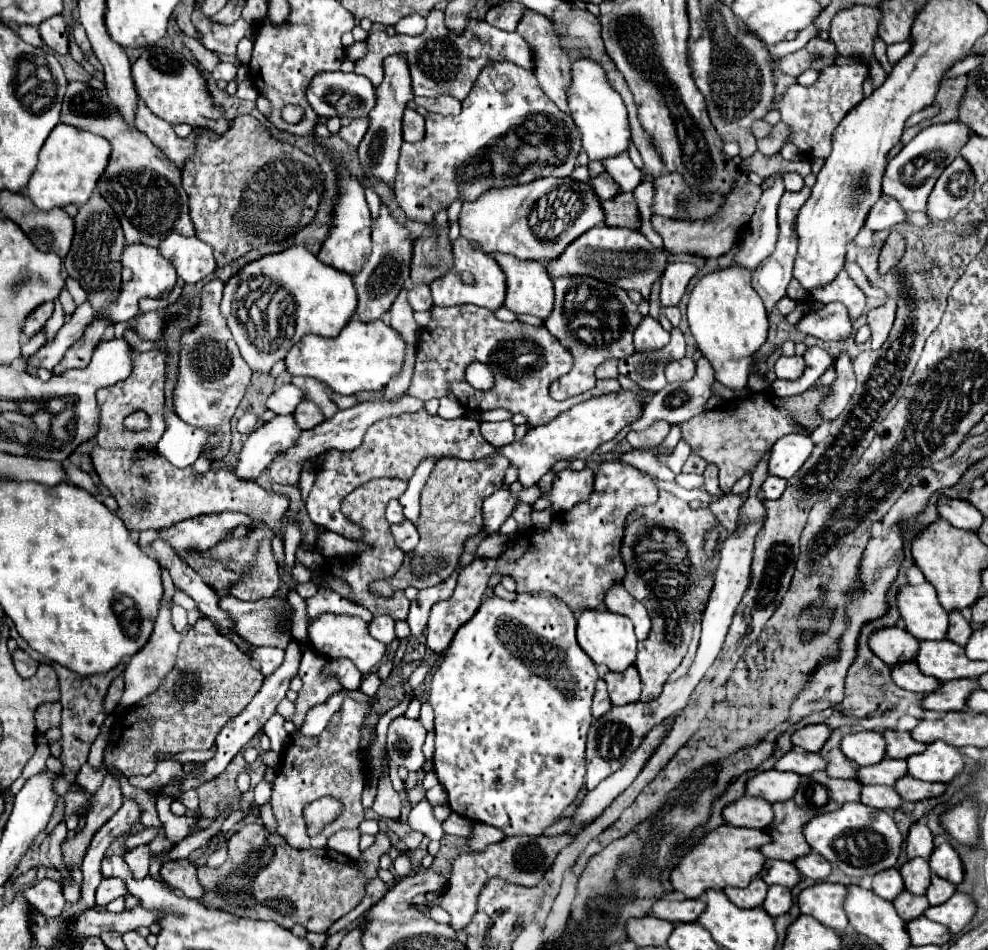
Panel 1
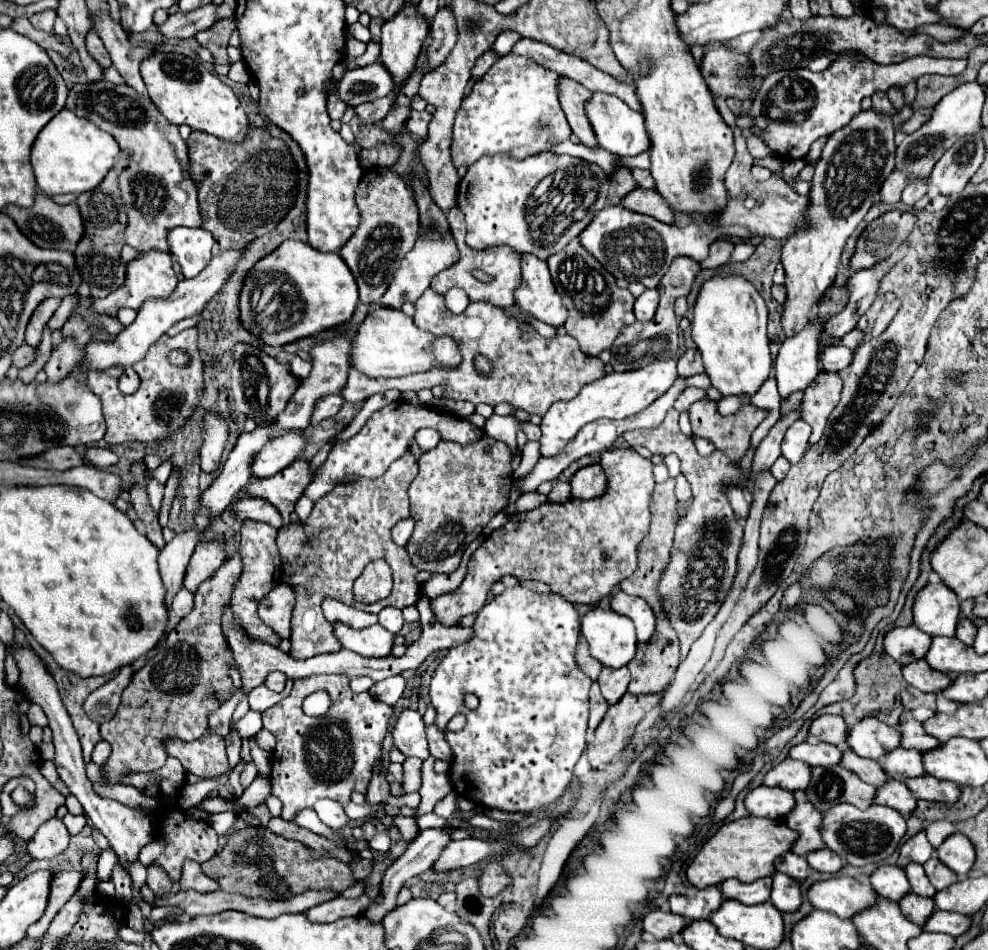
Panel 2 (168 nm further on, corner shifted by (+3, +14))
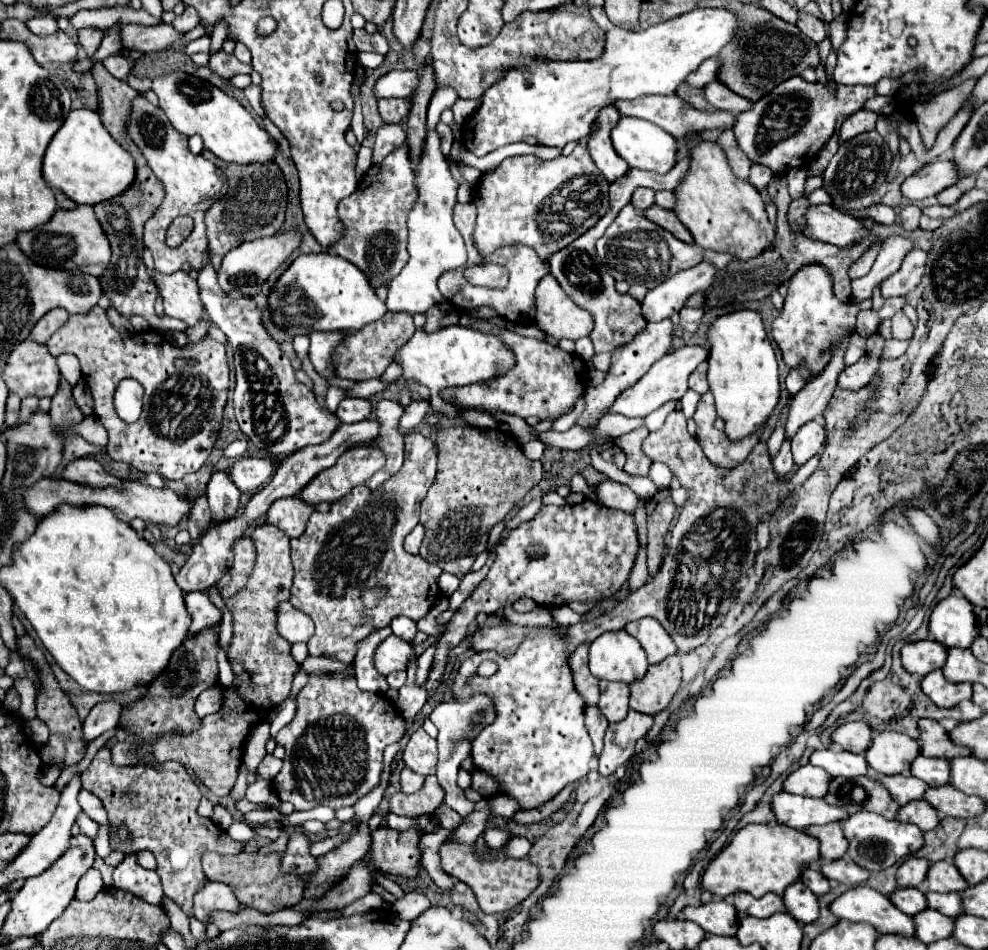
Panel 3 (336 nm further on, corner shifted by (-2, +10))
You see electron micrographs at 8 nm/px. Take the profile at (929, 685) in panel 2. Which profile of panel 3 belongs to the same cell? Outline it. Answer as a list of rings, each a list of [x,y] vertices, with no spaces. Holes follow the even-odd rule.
[[[934,670],[932,674],[924,676],[920,684],[924,694],[940,708],[954,708],[962,700],[972,698],[972,684],[952,684],[944,678],[942,670]]]

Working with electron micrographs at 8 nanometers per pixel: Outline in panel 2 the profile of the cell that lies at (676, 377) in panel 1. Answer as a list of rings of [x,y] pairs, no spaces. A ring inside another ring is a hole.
[[[689,348],[679,360],[677,360],[677,372],[679,376],[695,376],[699,372],[703,372],[703,360],[699,350]]]

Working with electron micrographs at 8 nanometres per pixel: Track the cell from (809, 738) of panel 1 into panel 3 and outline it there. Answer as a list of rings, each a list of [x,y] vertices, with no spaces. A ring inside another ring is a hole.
[[[846,722],[832,734],[832,740],[836,744],[842,744],[848,752],[866,752],[872,744],[872,728],[866,722]]]

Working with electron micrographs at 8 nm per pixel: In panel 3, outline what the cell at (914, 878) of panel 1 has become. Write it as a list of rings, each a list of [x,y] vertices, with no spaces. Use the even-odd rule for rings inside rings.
[[[926,892],[926,898],[928,898],[928,906],[932,910],[938,910],[944,916],[958,918],[958,916],[964,914],[962,896],[958,892],[956,894],[928,894]]]

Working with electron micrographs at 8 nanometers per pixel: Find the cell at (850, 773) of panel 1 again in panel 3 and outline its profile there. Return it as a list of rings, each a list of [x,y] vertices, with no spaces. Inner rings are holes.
[[[878,774],[876,778],[880,778],[880,782],[884,782],[884,786],[890,790],[892,798],[896,798],[896,802],[900,802],[900,806],[904,806],[912,800],[922,800],[924,792],[928,790],[928,784],[912,774],[898,774],[892,778],[884,778]]]

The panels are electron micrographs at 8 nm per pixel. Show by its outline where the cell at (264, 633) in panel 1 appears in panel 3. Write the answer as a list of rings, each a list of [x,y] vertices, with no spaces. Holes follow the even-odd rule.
[[[282,602],[278,610],[278,630],[288,642],[308,642],[314,634],[314,622],[308,614],[294,608],[290,602]]]

